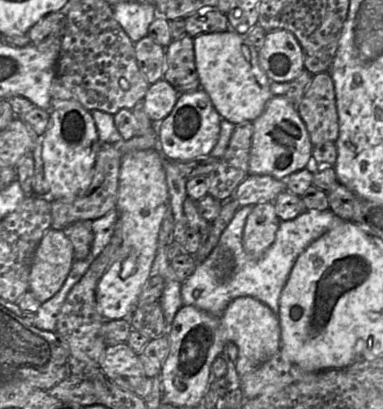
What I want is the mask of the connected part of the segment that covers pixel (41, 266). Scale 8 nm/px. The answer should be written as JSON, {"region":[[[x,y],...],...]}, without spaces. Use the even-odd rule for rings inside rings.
{"region":[[[49,229],[36,248],[29,291],[45,303],[62,288],[75,261],[74,248],[64,230]]]}

